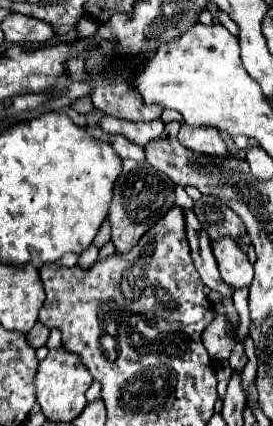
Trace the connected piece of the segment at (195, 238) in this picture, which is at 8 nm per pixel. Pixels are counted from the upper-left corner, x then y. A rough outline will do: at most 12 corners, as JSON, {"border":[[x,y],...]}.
{"border":[[186,211],[196,271],[204,285],[222,293],[222,305],[232,325],[238,313],[232,289],[220,279],[212,241],[192,211]]}

